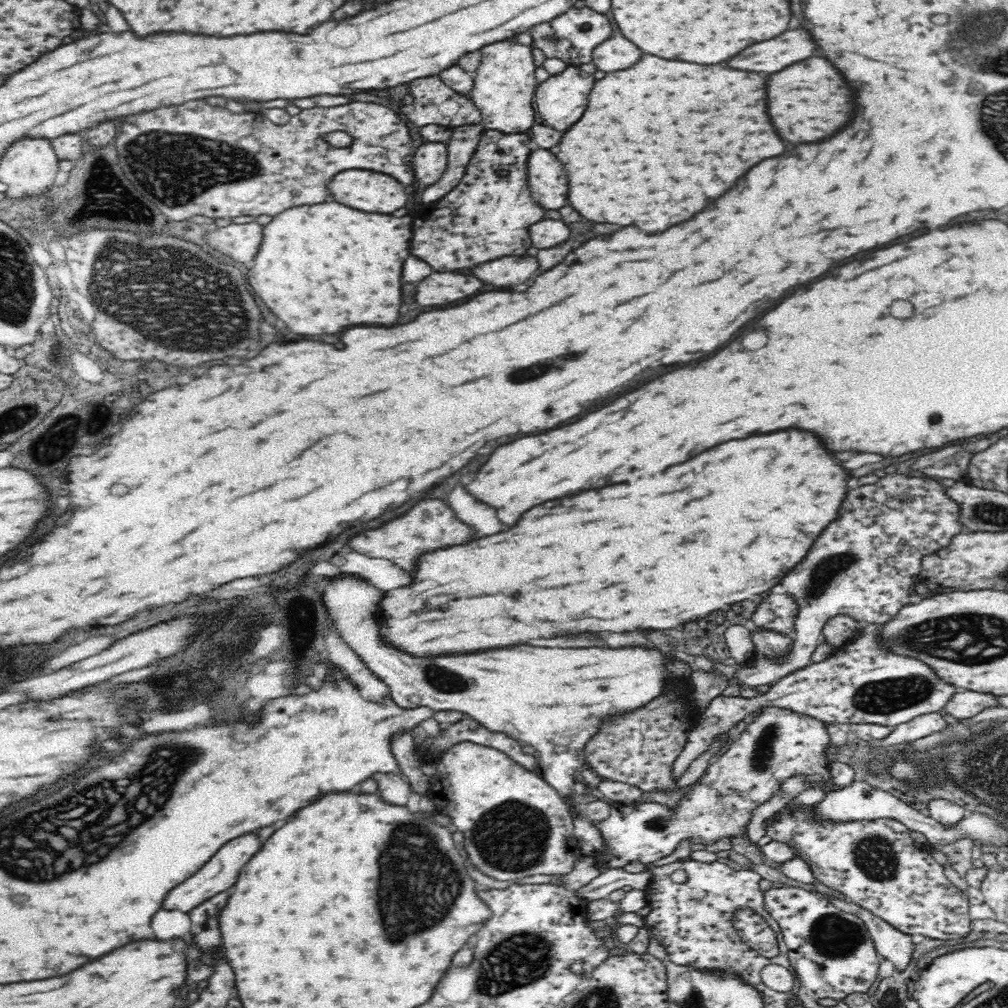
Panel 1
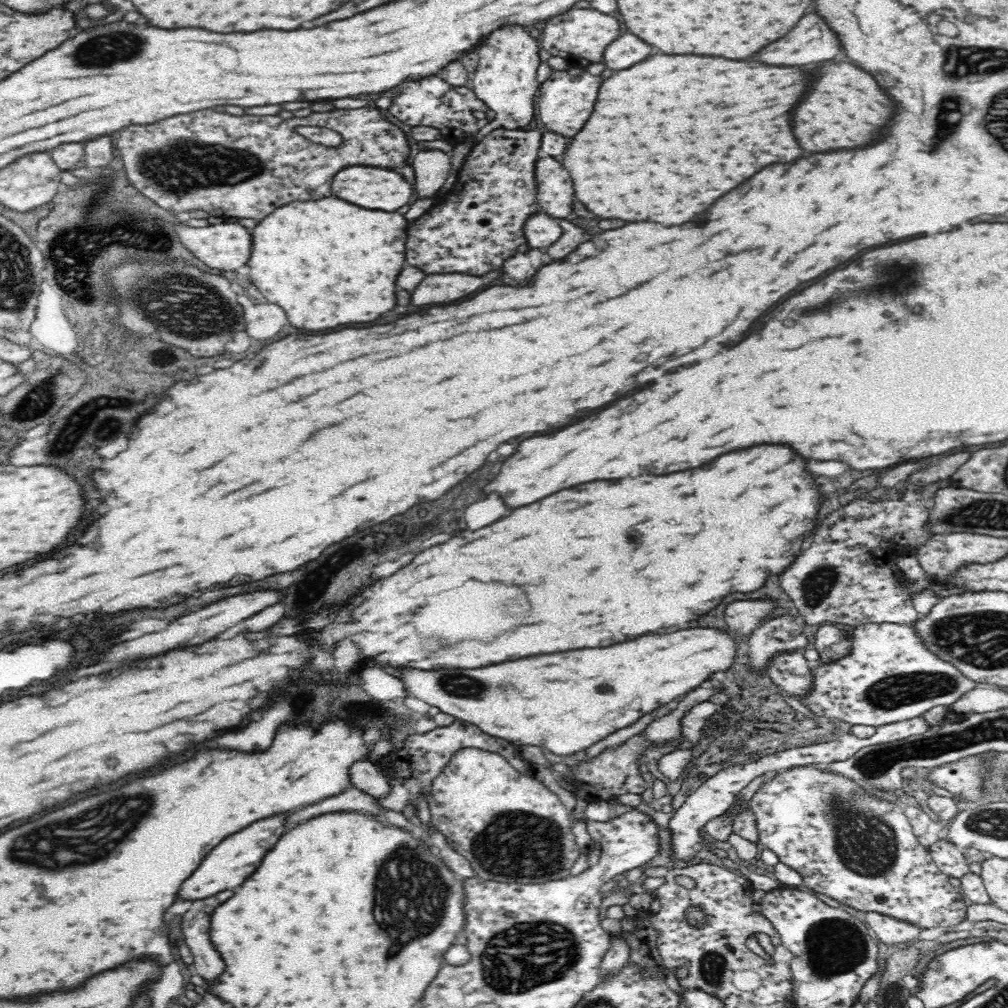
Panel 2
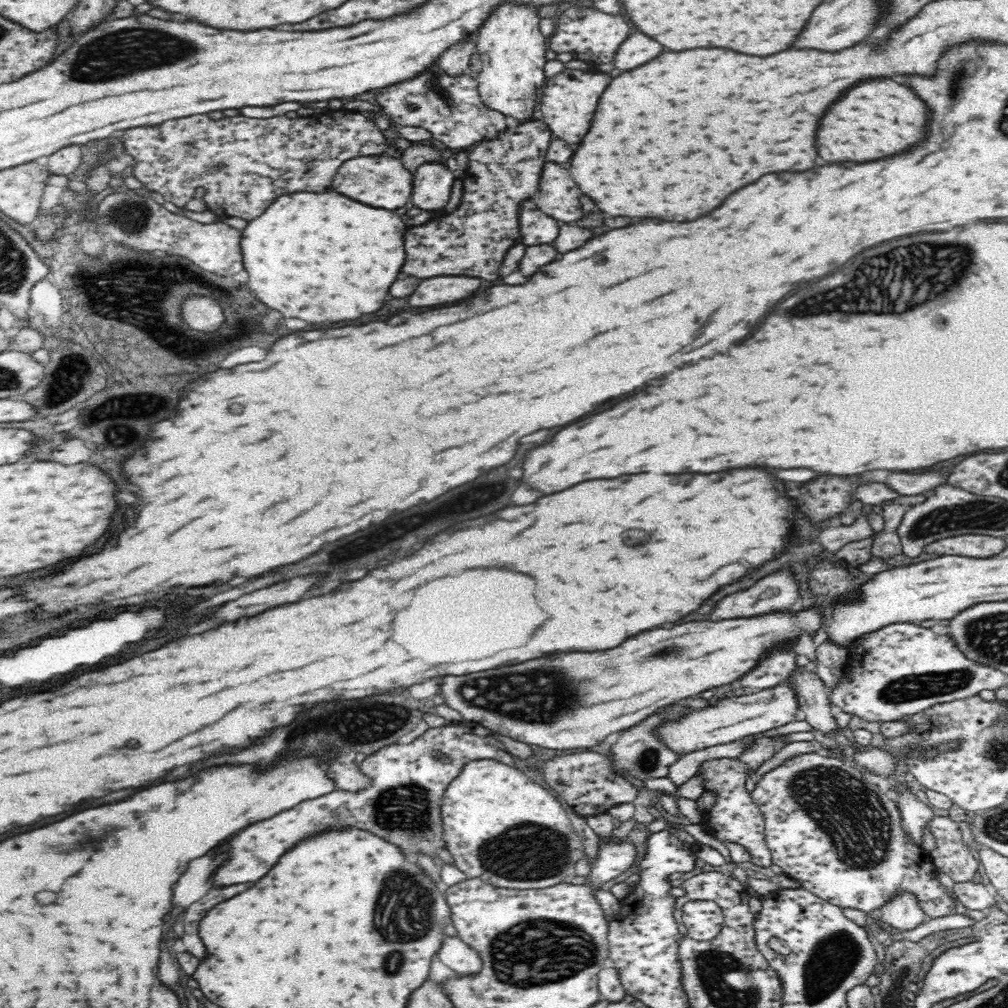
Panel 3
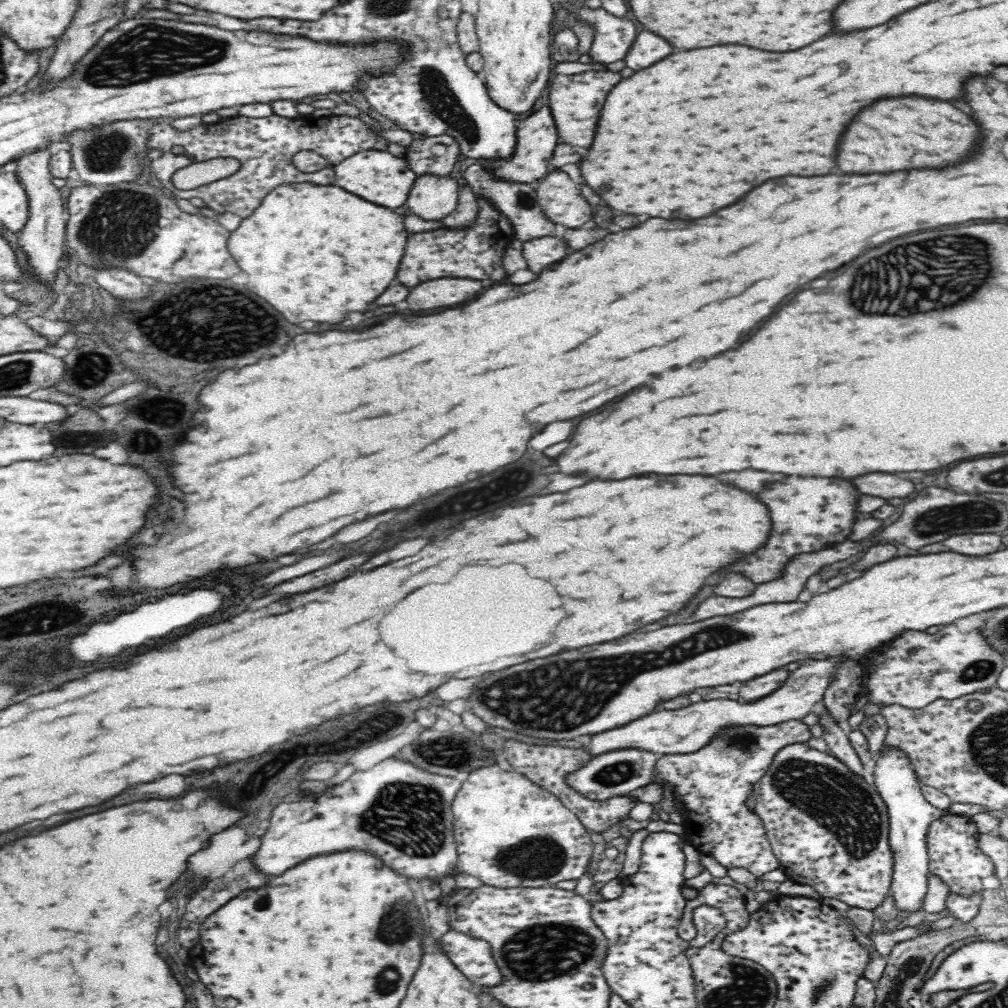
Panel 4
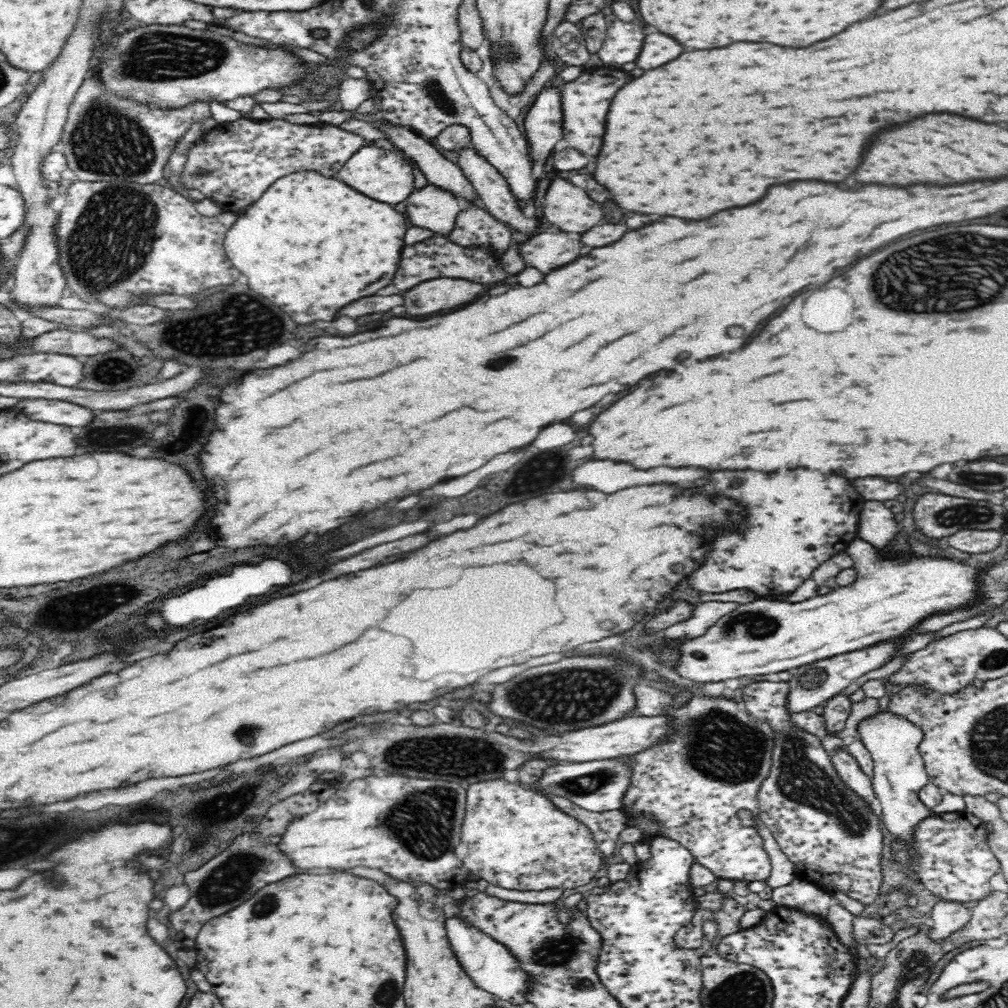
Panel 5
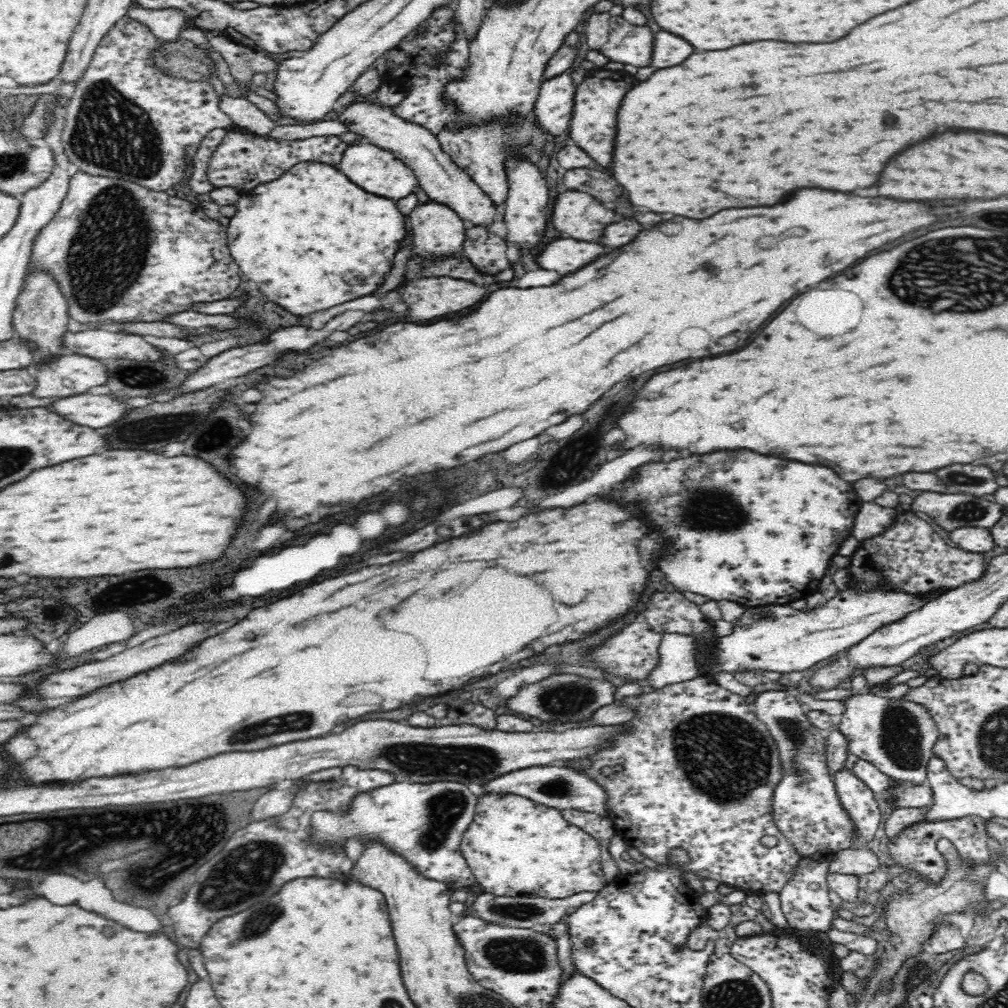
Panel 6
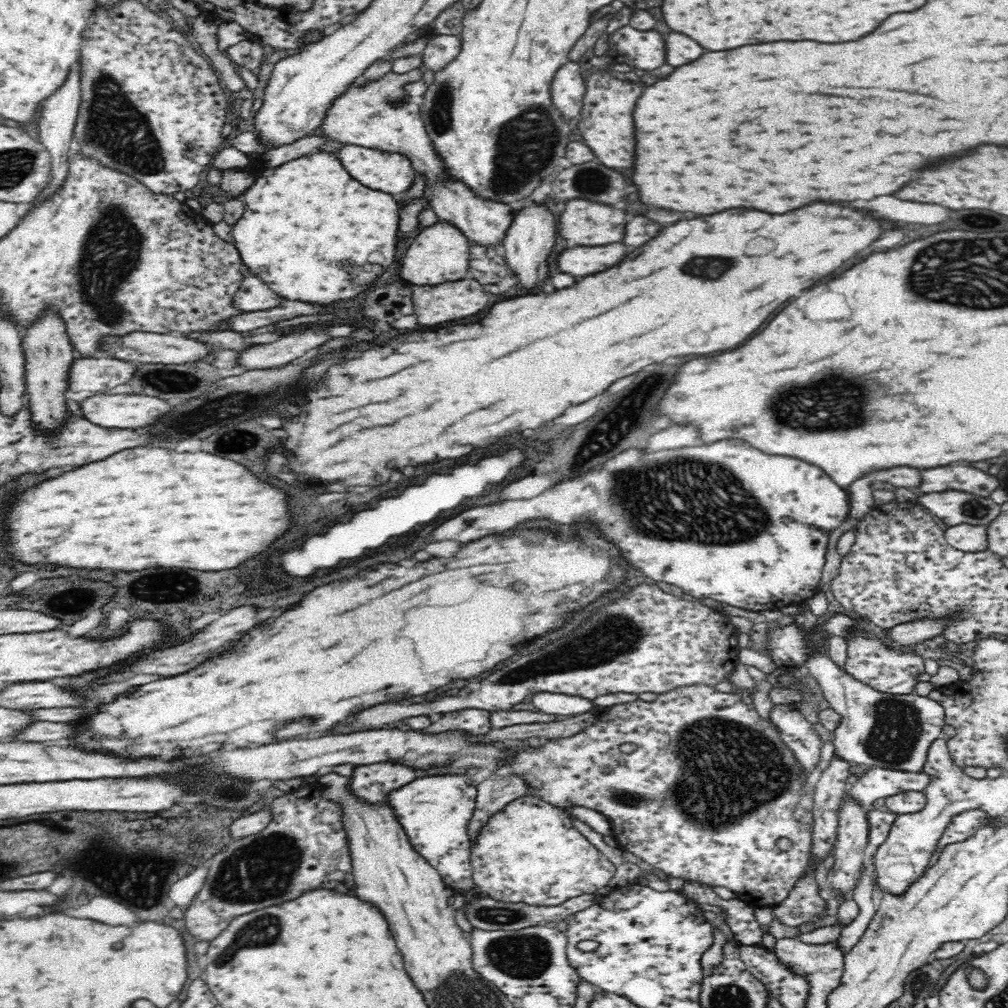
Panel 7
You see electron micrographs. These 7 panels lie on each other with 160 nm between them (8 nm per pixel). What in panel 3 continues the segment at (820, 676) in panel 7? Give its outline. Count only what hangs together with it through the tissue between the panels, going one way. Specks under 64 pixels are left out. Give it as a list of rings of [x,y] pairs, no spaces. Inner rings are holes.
[[[904,791],[904,794],[894,796],[900,807],[902,821],[906,835],[909,834],[915,842],[920,845],[922,842],[922,832],[925,830],[927,823],[930,823],[935,817],[932,810],[916,799],[914,794]],[[910,893],[896,895],[880,909],[880,925],[884,929],[912,932],[922,926],[924,911],[920,909],[919,901]]]

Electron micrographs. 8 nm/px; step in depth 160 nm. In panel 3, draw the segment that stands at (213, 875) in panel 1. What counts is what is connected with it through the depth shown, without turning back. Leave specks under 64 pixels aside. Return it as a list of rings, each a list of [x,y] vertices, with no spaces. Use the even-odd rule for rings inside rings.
[[[474,721],[430,727],[408,744],[383,746],[360,764],[361,771],[373,782],[366,790],[350,792],[337,788],[330,794],[300,802],[290,810],[283,810],[236,833],[228,842],[226,862],[212,876],[214,886],[260,880],[296,842],[332,826],[370,830],[372,834],[388,838],[388,842],[400,846],[406,856],[416,854],[418,848],[434,858],[436,850],[445,847],[440,816],[444,790],[448,782],[458,776],[462,766],[474,758],[494,759],[515,766],[512,754],[494,732]]]

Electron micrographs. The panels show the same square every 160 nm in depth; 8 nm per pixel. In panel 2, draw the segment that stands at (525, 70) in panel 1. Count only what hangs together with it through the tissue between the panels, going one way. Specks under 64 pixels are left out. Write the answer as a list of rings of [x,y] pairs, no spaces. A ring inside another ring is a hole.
[[[520,26],[500,28],[478,46],[480,58],[474,70],[472,91],[491,110],[491,115],[475,136],[471,137],[473,140],[478,142],[499,128],[516,130],[529,128],[530,124],[533,126],[534,98],[541,87],[536,79],[538,65],[541,63],[538,57],[540,48],[538,39],[532,38]]]

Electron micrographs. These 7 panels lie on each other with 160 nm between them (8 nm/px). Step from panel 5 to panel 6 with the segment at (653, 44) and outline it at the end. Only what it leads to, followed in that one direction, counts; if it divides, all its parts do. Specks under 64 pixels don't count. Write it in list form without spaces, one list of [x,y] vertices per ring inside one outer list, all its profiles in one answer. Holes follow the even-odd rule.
[[[658,32],[654,36],[654,52],[652,52],[650,64],[656,68],[676,66],[676,64],[684,62],[692,52],[694,52],[694,48],[688,42],[684,42],[682,38],[668,34],[668,32]]]

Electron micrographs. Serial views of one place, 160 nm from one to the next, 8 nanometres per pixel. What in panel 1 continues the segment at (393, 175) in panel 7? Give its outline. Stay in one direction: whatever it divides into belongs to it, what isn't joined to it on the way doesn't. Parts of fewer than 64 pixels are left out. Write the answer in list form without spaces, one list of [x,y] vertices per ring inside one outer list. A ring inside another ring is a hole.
[[[344,170],[328,188],[336,202],[364,212],[392,214],[408,200],[400,182],[372,170]]]

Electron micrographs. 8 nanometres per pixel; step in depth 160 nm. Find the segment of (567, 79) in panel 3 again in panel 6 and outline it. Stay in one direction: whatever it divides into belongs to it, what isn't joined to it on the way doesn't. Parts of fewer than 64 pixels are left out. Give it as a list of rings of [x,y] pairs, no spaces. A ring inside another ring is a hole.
[[[595,68],[588,73],[581,84],[574,90],[574,106],[572,106],[572,118],[570,118],[570,136],[584,152],[588,152],[598,164],[608,166],[612,162],[612,150],[614,150],[614,138],[616,138],[616,114],[620,108],[620,102],[624,94],[634,86],[634,76],[626,72],[612,72],[604,68]]]

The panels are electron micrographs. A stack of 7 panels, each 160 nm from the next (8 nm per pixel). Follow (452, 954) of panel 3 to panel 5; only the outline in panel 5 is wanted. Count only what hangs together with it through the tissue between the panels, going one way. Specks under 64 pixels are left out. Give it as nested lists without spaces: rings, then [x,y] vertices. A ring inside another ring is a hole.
[[[456,916],[445,919],[445,930],[456,959],[460,962],[464,972],[476,983],[476,986],[492,993],[495,997],[512,1002],[512,1004],[523,1004],[526,1001],[526,997],[524,997],[524,992],[528,990],[526,973],[518,967],[518,961],[512,957],[504,945],[474,926],[469,926],[467,922]]]

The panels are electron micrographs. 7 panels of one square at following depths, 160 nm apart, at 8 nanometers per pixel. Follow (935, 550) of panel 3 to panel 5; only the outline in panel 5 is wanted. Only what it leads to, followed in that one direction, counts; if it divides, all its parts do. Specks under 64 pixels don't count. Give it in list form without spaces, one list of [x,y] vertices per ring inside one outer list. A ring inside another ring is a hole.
[[[959,530],[946,540],[950,546],[968,552],[968,554],[980,554],[996,550],[1001,545],[1002,533],[998,530]]]

